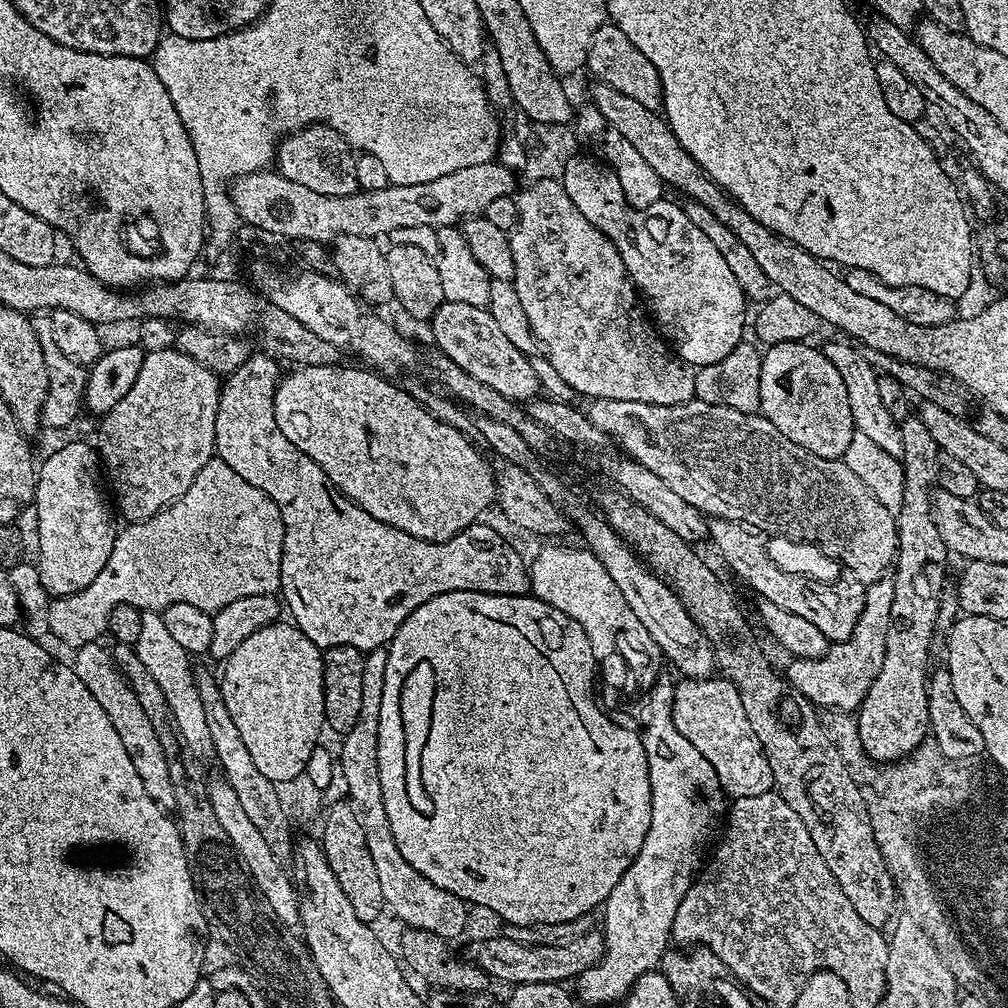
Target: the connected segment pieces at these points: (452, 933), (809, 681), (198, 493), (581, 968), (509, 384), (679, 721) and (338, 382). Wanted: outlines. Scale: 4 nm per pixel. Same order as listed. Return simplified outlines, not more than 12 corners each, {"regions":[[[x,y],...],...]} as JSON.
{"regions":[[[387,647],[364,658],[338,767],[385,909],[455,942],[469,905],[422,878],[390,834],[378,778]],[[893,581],[834,658],[787,661],[789,685],[817,709],[859,709],[883,660]],[[226,462],[128,522],[49,603],[69,650],[110,610],[214,613],[280,592],[278,506]],[[599,931],[561,944],[492,936],[475,963],[507,986],[575,981],[604,953]],[[445,300],[435,347],[517,402],[541,395],[533,361],[487,307]],[[684,678],[672,721],[725,795],[771,791],[772,767],[728,681]],[[305,364],[282,434],[366,514],[437,544],[493,465],[411,391]]]}

